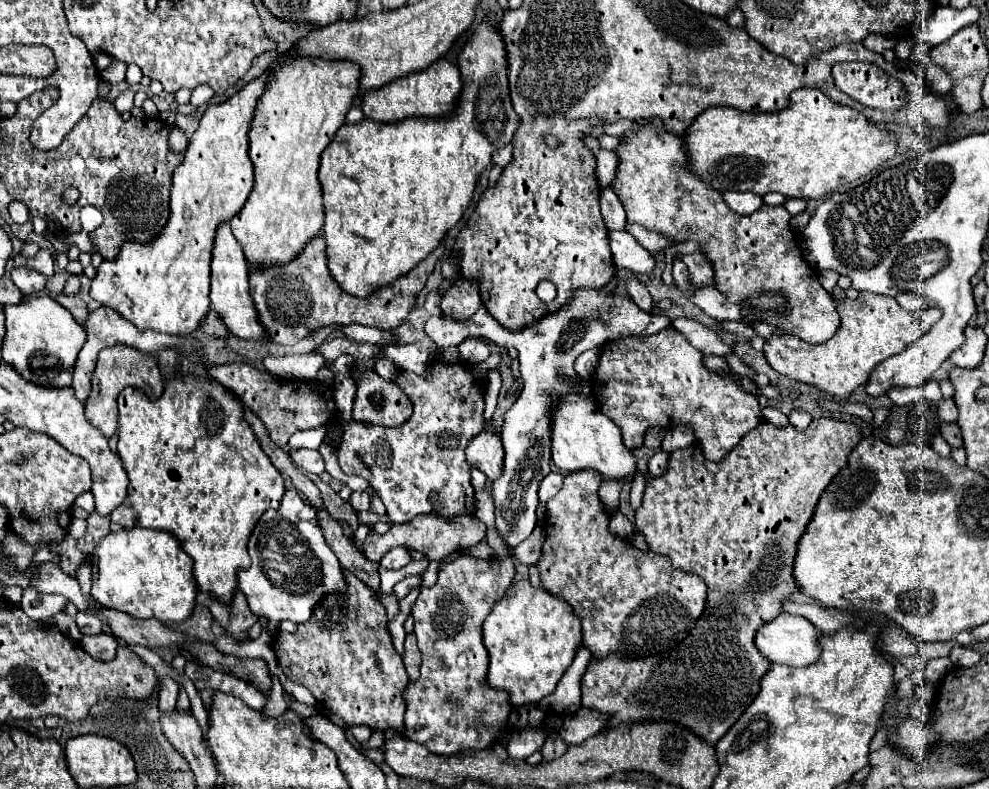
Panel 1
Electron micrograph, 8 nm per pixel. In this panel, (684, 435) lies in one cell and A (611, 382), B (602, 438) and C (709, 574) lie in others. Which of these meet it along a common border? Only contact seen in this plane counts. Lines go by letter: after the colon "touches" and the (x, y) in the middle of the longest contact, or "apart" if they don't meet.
A: touches (685, 424)
B: apart
C: touches (681, 448)

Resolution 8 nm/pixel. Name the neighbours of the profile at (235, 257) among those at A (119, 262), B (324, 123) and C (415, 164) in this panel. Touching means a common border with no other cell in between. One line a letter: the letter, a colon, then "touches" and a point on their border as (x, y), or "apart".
A: touches (210, 261)
B: touches (239, 245)
C: apart

